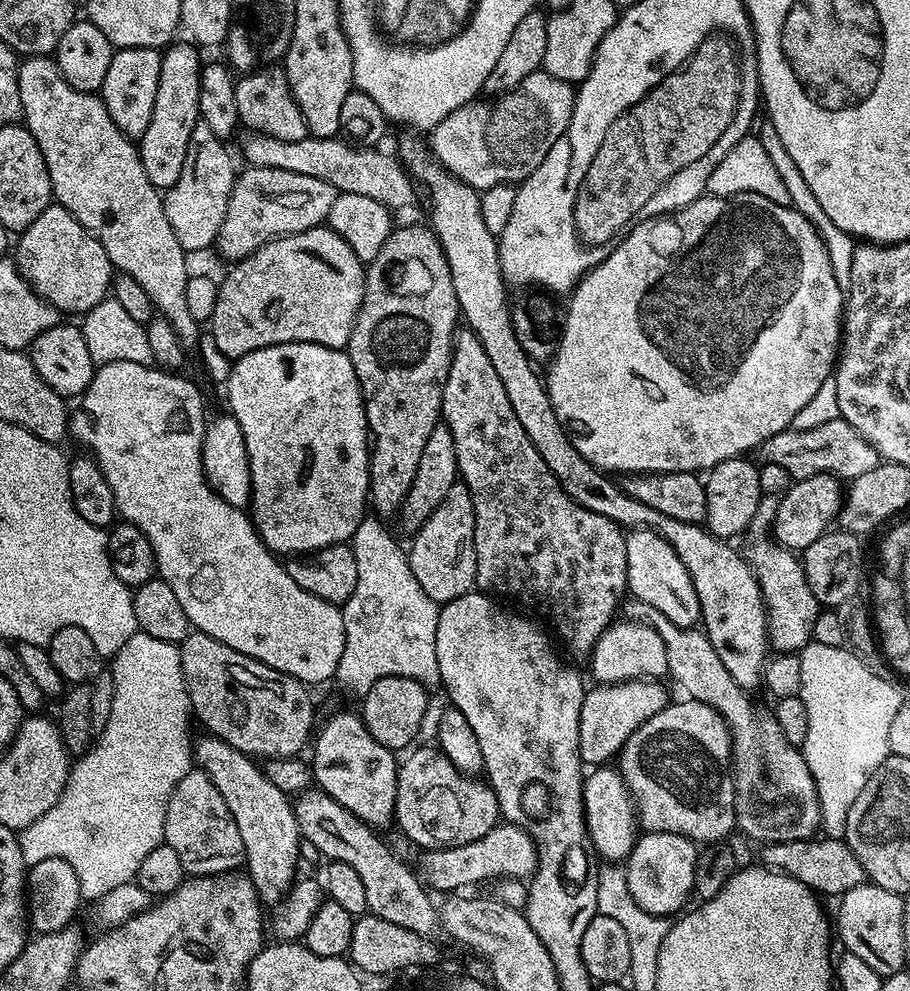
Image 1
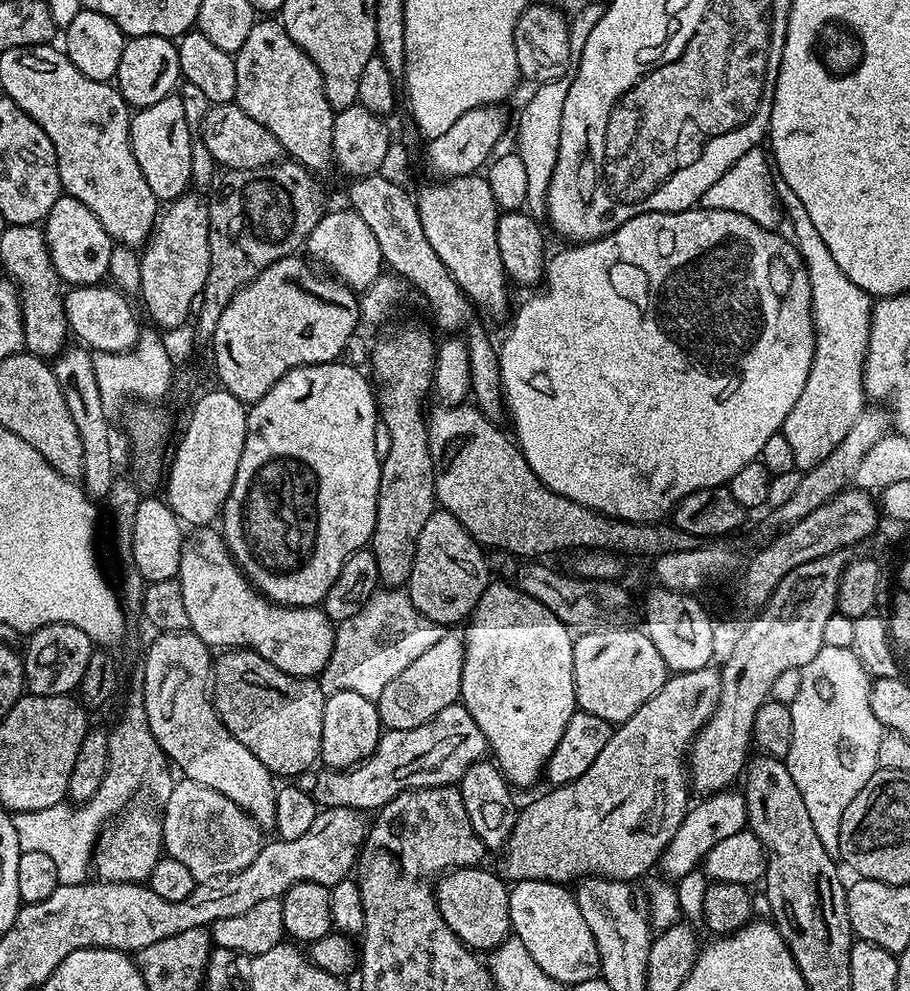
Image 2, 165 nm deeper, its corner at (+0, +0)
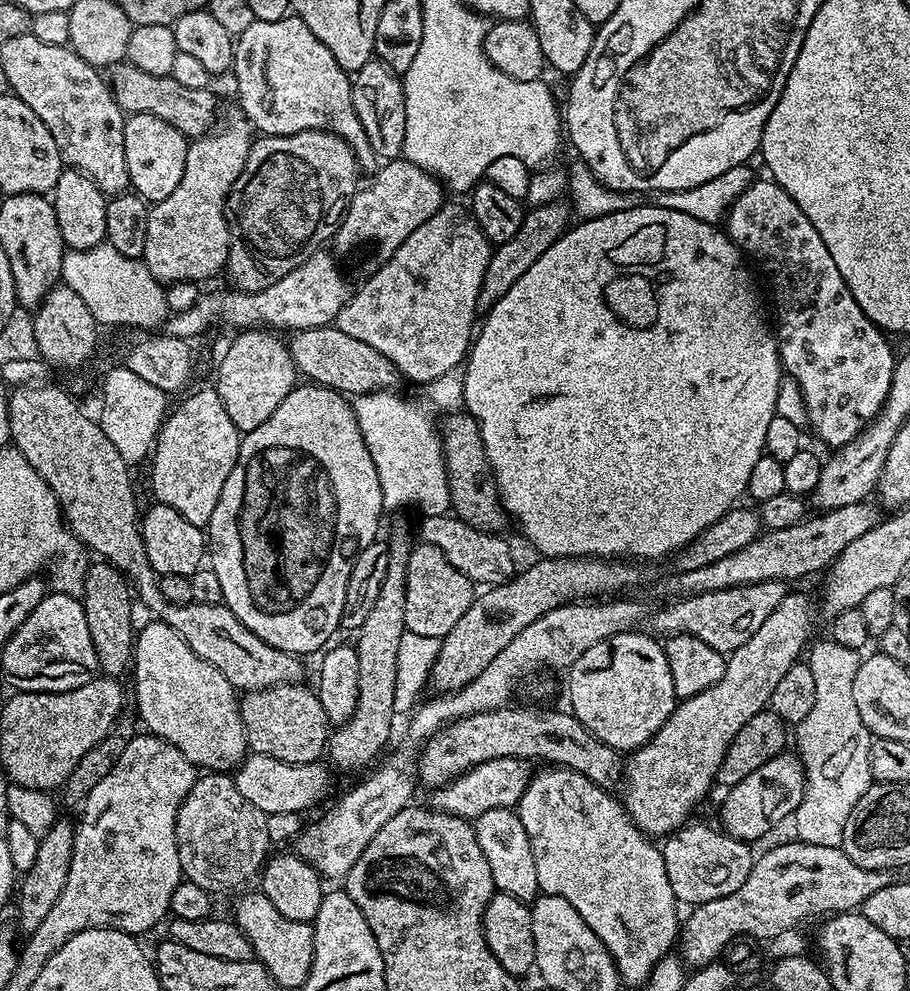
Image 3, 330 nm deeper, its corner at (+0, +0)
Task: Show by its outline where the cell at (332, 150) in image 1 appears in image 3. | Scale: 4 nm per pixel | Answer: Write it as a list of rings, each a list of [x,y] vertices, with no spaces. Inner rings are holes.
[[[127,62],[121,63],[112,74],[112,80],[110,76],[112,95],[116,97],[118,106],[124,113],[154,114],[154,118],[162,118],[162,122],[170,122],[174,130],[189,138],[206,136],[217,127],[216,96],[212,93],[211,87],[189,90],[186,86],[174,82],[171,74],[167,76],[146,74]]]

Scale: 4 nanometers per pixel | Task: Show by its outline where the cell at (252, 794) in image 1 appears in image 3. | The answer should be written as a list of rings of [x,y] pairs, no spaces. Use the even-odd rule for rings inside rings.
[[[151,622],[134,636],[134,673],[136,672],[136,708],[144,719],[144,724],[151,735],[170,742],[197,769],[207,770],[212,774],[228,774],[239,768],[244,757],[249,755],[248,739],[240,717],[240,701],[237,689],[232,687],[210,662],[198,658],[186,642],[170,626],[159,622]]]

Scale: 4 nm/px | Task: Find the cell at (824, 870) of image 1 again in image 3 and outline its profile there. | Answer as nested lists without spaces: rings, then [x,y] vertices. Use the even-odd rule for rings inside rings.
[[[689,822],[663,841],[666,878],[670,878],[670,890],[674,890],[681,905],[695,906],[714,902],[714,898],[726,898],[726,894],[734,894],[734,890],[738,890],[738,886],[750,878],[754,859],[754,852],[748,849],[751,847],[745,841],[735,840],[727,832],[716,828]]]

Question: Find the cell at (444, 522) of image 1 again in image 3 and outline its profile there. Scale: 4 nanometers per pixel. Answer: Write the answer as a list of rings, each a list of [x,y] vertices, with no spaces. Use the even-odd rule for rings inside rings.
[[[423,542],[417,543],[410,554],[410,562],[406,566],[406,618],[404,626],[414,634],[439,636],[443,638],[454,630],[458,618],[470,610],[474,599],[474,585],[450,562],[446,562],[446,554],[436,546]]]

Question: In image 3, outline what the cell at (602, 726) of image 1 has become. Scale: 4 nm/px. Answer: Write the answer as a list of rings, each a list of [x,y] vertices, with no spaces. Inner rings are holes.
[[[494,758],[490,762],[482,762],[460,776],[455,776],[449,784],[435,789],[431,793],[431,807],[438,812],[446,812],[451,816],[461,816],[472,822],[476,817],[486,814],[486,810],[499,808],[515,809],[520,803],[526,786],[532,781],[534,772],[529,761],[514,758]]]

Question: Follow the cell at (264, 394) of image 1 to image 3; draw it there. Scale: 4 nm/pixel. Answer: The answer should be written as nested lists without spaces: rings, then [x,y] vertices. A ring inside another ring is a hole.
[[[311,382],[301,383],[293,388],[290,394],[286,394],[286,398],[282,398],[278,410],[274,410],[274,414],[270,414],[270,418],[262,422],[258,430],[243,433],[238,450],[238,462],[234,462],[234,470],[230,470],[226,486],[222,486],[218,506],[214,506],[214,514],[210,514],[210,522],[206,526],[206,544],[210,549],[210,571],[218,578],[222,603],[240,619],[242,626],[258,634],[262,642],[293,654],[316,651],[319,653],[329,643],[327,640],[340,628],[342,610],[346,606],[346,586],[350,582],[352,568],[360,556],[360,551],[377,543],[380,515],[385,515],[385,512],[378,470],[374,470],[374,458],[370,458],[370,450],[366,450],[356,410],[349,397],[343,392],[336,392],[333,388],[321,388],[319,384]]]

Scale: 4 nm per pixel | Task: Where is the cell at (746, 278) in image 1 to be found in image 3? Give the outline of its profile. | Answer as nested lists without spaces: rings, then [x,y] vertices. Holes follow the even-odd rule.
[[[637,206],[630,210],[622,210],[618,214],[606,214],[602,218],[593,220],[580,220],[576,225],[569,227],[564,235],[494,302],[494,306],[487,309],[488,316],[478,328],[478,335],[472,341],[472,347],[466,357],[464,370],[464,408],[467,415],[475,418],[478,430],[482,434],[482,446],[486,450],[486,458],[492,467],[492,474],[496,478],[496,486],[500,489],[500,502],[504,505],[504,511],[520,523],[520,532],[540,551],[544,558],[553,556],[603,556],[605,558],[635,558],[640,562],[656,562],[659,556],[671,557],[687,544],[691,544],[694,537],[702,534],[714,522],[718,522],[732,508],[737,507],[736,500],[748,491],[750,473],[753,472],[758,458],[765,455],[764,443],[766,442],[766,430],[770,427],[770,418],[777,416],[776,403],[778,402],[778,390],[782,369],[780,367],[780,352],[776,348],[776,338],[773,329],[764,321],[760,313],[760,300],[752,289],[752,276],[748,273],[749,265],[743,252],[737,248],[735,242],[728,237],[727,231],[721,230],[715,224],[698,222],[698,218],[690,218],[690,214],[682,214],[678,210],[666,210],[649,206]]]

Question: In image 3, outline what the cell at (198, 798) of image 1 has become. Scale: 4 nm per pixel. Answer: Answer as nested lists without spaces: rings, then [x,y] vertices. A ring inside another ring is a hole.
[[[228,774],[201,775],[186,794],[176,819],[176,841],[183,879],[219,894],[244,884],[263,869],[269,855],[270,817],[242,798],[235,779]]]

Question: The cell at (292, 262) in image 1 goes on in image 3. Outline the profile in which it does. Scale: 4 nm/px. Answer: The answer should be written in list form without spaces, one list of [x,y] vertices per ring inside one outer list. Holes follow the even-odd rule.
[[[259,327],[237,331],[233,336],[232,345],[216,368],[214,387],[222,406],[226,406],[226,414],[230,414],[230,422],[243,434],[258,430],[278,410],[282,398],[297,387],[298,373],[289,345],[285,337],[280,337],[283,335]]]

